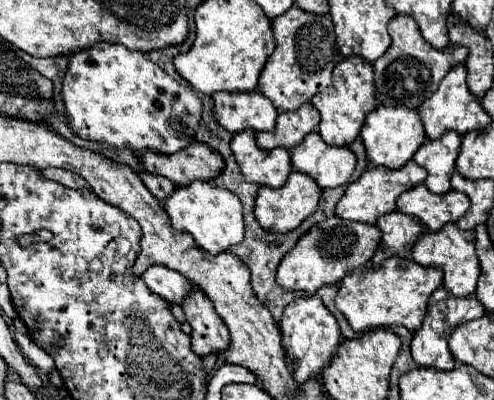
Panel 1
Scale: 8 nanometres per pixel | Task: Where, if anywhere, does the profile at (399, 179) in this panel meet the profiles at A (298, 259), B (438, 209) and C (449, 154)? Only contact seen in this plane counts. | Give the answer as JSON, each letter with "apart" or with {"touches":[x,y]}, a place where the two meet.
{"A":{"touches":[354,220]},"B":{"touches":[405,191]},"C":{"touches":[421,167]}}

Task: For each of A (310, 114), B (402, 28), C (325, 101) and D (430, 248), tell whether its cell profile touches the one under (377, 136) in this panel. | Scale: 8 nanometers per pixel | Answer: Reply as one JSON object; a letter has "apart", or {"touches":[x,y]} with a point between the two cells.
{"A":"apart","B":{"touches":[397,106]},"C":{"touches":[365,120]},"D":"apart"}

